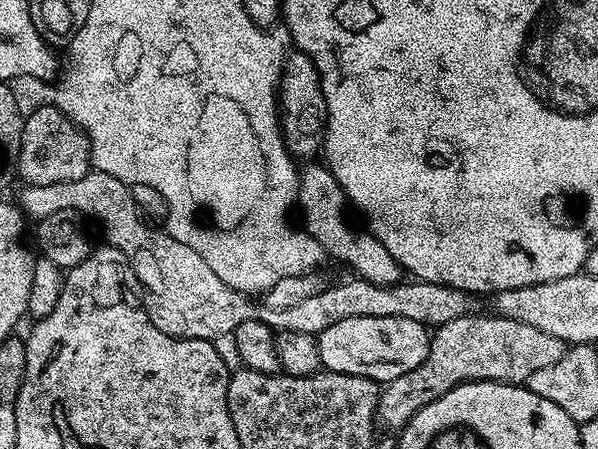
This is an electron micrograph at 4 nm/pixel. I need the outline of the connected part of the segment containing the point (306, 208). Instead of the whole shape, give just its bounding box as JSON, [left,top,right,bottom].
[296,162,403,287]

